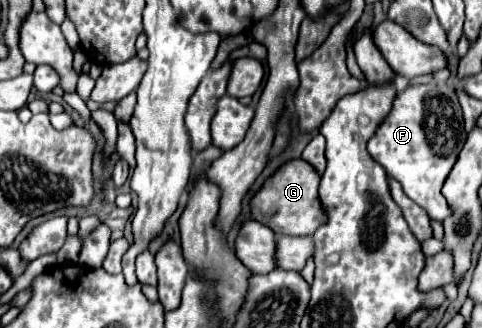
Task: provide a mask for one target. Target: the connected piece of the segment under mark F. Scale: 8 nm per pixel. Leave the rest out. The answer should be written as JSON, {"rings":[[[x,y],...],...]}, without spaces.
{"rings":[[[421,84],[397,94],[391,114],[369,140],[367,150],[371,158],[385,168],[387,176],[395,178],[403,186],[403,192],[421,206],[431,220],[443,222],[453,212],[441,194],[441,186],[449,176],[463,142],[463,116],[455,88],[445,84]]]}

